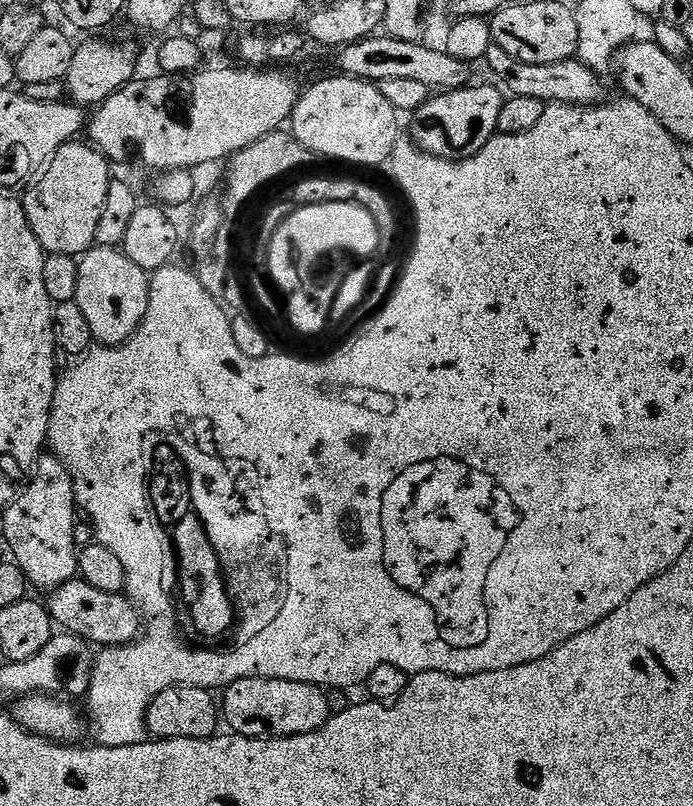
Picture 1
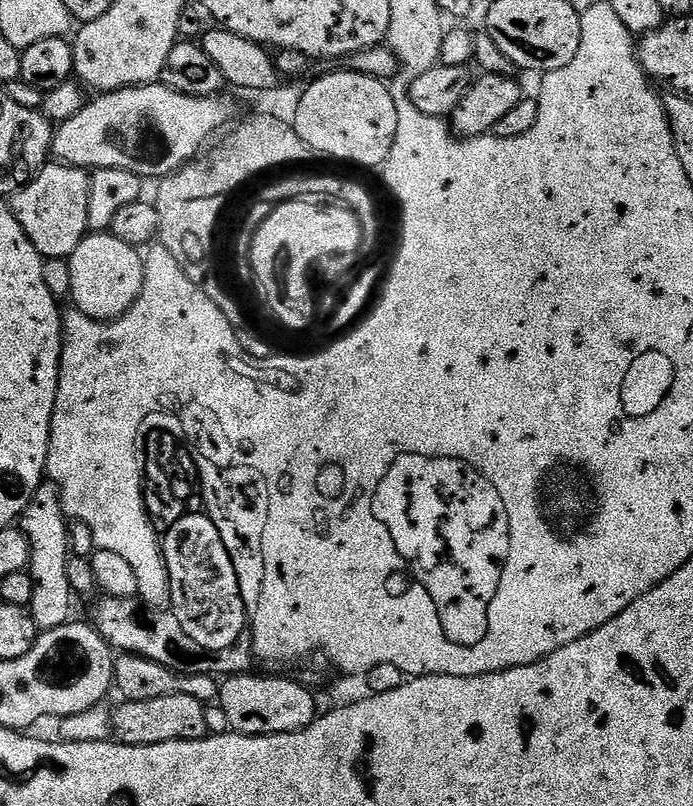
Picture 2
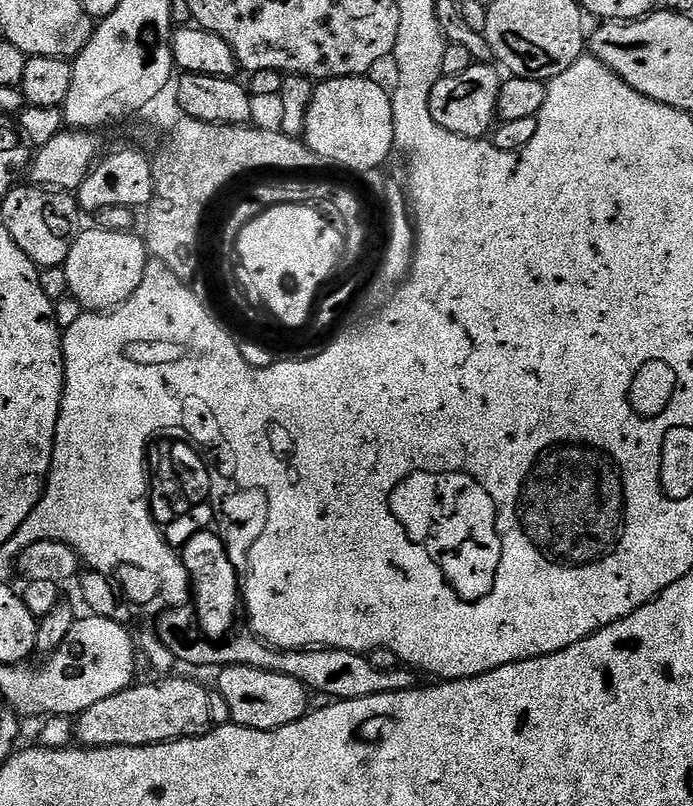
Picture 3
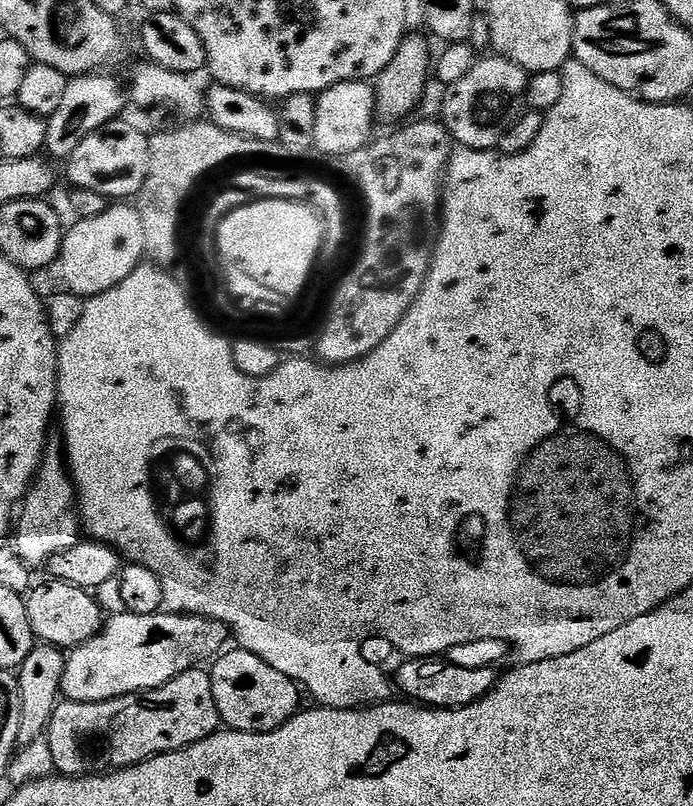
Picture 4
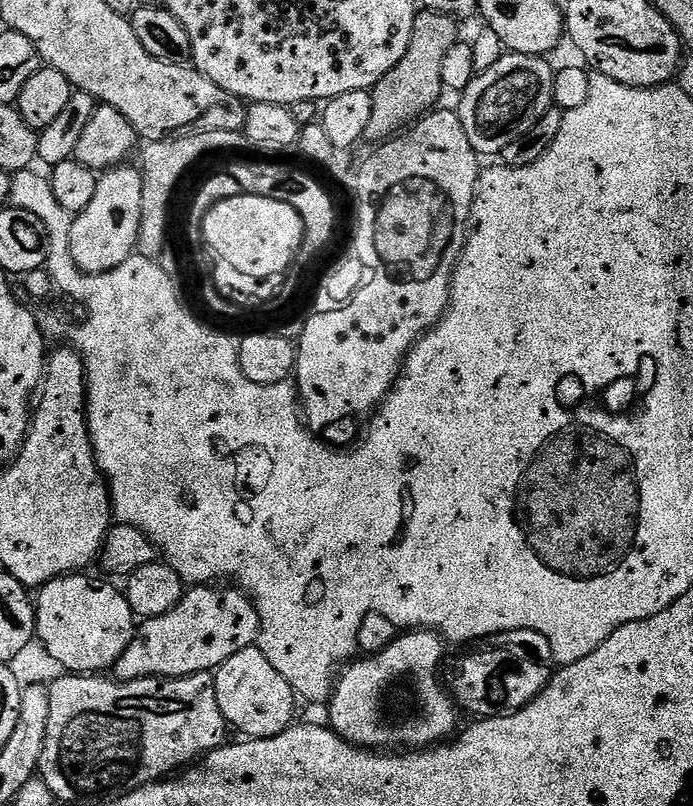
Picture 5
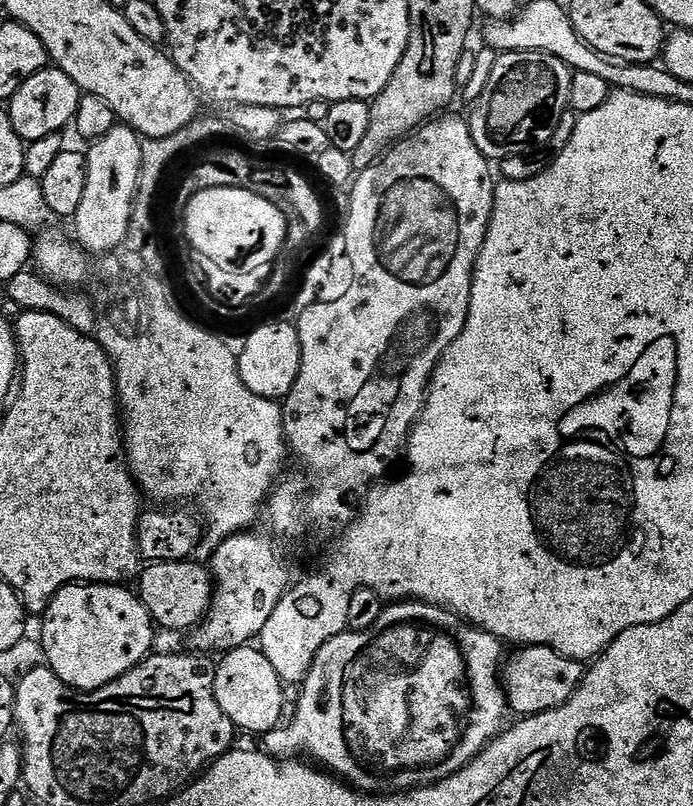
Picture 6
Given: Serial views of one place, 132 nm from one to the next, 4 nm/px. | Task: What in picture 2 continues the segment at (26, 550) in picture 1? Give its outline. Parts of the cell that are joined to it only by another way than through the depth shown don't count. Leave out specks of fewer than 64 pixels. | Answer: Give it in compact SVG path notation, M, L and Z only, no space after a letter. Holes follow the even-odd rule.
M51 482L41 484L34 494L32 503L26 506L18 527L28 539L32 551L30 575L34 594L30 611L37 629L49 632L69 623L72 616L72 580L68 577L68 524L64 507L60 504L60 489Z

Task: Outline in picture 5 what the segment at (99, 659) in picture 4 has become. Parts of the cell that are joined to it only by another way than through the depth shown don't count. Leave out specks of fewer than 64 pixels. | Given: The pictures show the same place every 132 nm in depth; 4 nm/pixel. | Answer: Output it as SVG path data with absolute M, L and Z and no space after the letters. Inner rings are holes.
M192 586L166 614L144 620L116 659L115 679L141 680L147 676L179 678L220 668L238 650L257 643L260 619L255 604L232 586Z

